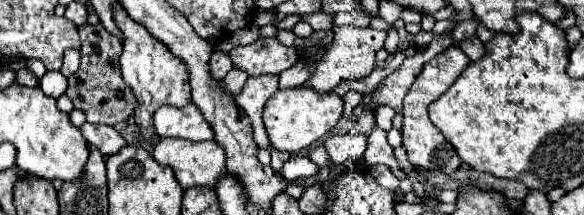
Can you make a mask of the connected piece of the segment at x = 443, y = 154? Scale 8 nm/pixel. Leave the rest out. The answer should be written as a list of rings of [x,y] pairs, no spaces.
[[[450,46],[444,52],[436,54],[430,62],[424,64],[422,72],[416,76],[414,84],[410,86],[406,98],[404,98],[404,124],[402,124],[402,144],[408,152],[408,160],[414,168],[426,170],[426,172],[444,172],[444,174],[452,174],[460,168],[462,160],[456,154],[456,150],[452,148],[452,144],[436,130],[436,126],[430,122],[428,118],[428,106],[442,94],[446,92],[454,80],[460,76],[460,72],[470,64],[470,58],[466,58],[466,54],[458,48],[458,46]]]

